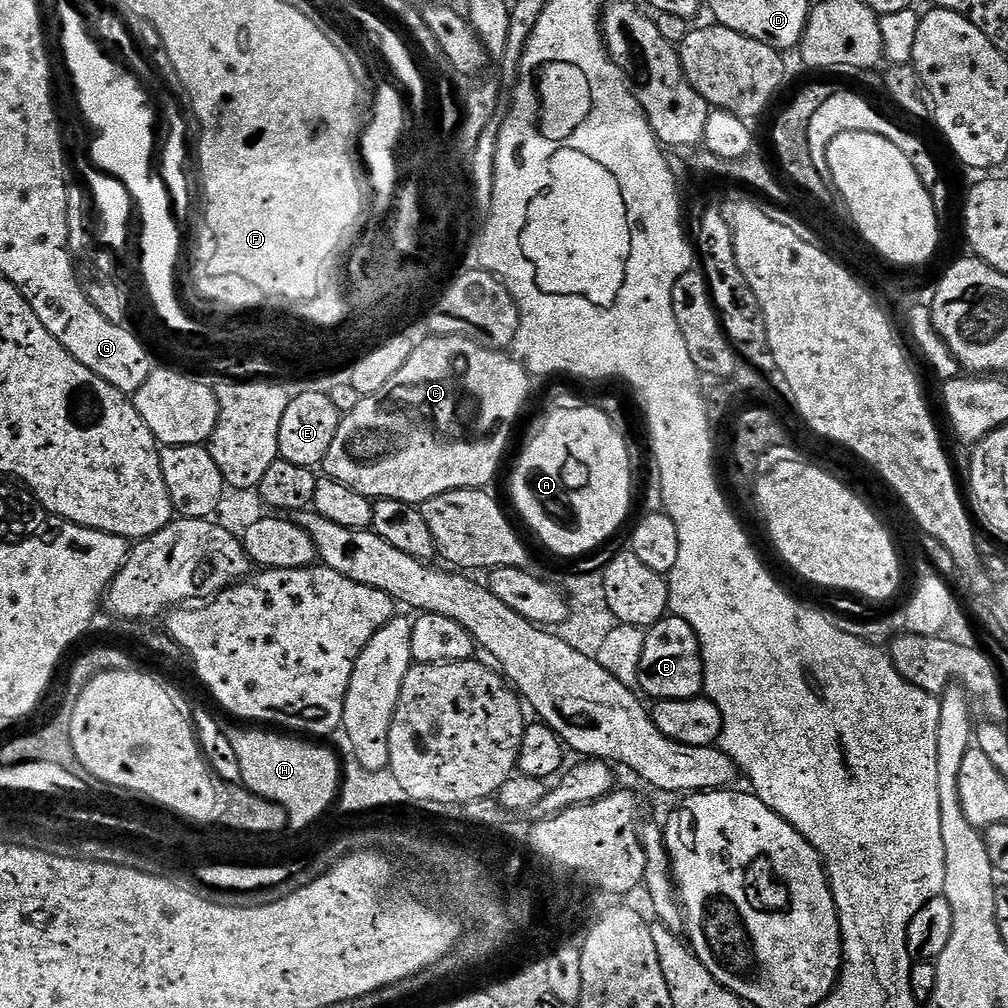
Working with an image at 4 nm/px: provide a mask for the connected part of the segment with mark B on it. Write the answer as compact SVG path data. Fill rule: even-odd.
M669 614L647 629L644 636L645 646L638 663L637 682L639 691L649 701L689 700L704 692L704 659L698 634L694 634L690 622Z

